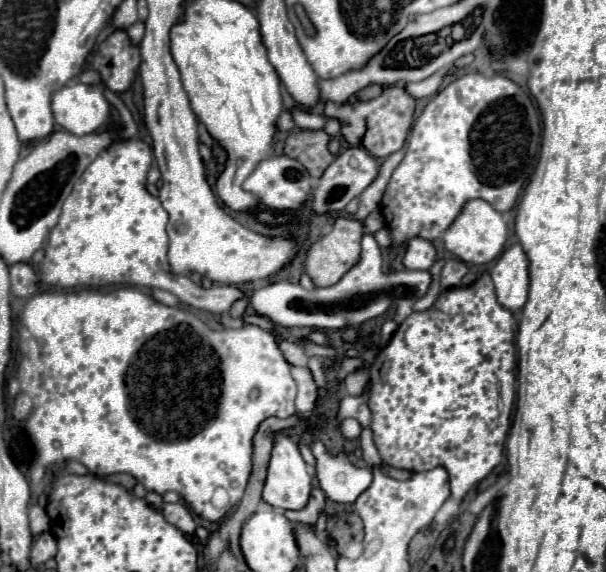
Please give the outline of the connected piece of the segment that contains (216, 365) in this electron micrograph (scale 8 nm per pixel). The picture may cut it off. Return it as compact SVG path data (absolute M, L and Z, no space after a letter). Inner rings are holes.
M125 286L125 288L117 288L109 292L91 290L91 288L83 288L75 292L47 290L27 300L21 314L21 322L39 342L41 354L43 354L43 368L45 368L41 392L35 398L35 408L25 420L25 430L31 436L31 442L35 446L37 462L43 466L51 466L65 460L79 460L89 472L99 476L127 472L135 476L139 484L143 484L147 490L153 490L157 494L165 494L167 490L179 492L185 498L185 502L191 506L191 510L203 520L217 522L243 498L247 480L251 476L251 440L255 436L255 428L259 428L259 424L271 416L289 418L291 414L295 414L297 384L291 376L291 364L285 360L275 338L269 332L261 330L259 326L245 324L243 328L237 328L237 330L213 330L205 322L201 322L195 314L183 308L165 306L133 286ZM253 390L257 390L257 398L251 396Z

